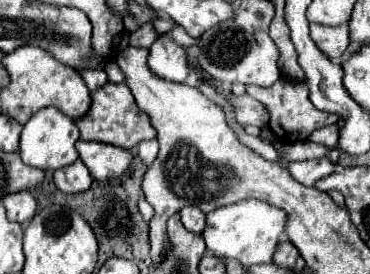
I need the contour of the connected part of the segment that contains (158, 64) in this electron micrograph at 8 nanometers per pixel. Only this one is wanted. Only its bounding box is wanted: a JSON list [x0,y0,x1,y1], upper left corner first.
[149,35,189,83]

